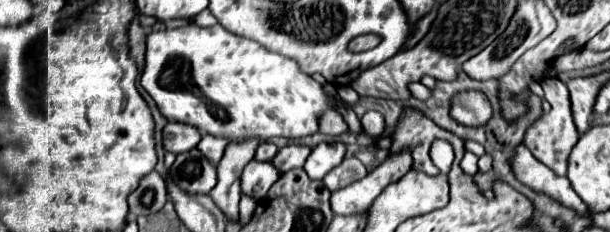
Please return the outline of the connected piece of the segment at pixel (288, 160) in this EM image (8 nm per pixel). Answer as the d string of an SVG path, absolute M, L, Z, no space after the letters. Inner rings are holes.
M288 145L288 147L280 149L272 161L274 161L274 167L280 171L280 175L284 175L284 173L290 171L290 169L302 167L302 165L306 163L308 155L310 155L310 147Z

